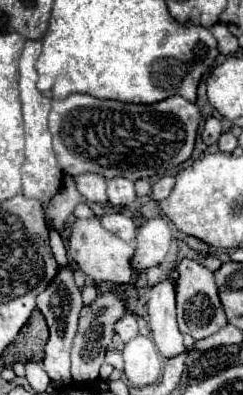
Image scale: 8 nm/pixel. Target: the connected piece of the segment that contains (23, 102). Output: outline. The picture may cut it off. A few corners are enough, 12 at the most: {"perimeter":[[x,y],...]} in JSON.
{"perimeter":[[43,41],[19,53],[19,109],[25,131],[23,195],[47,203],[63,171],[35,83]]}

